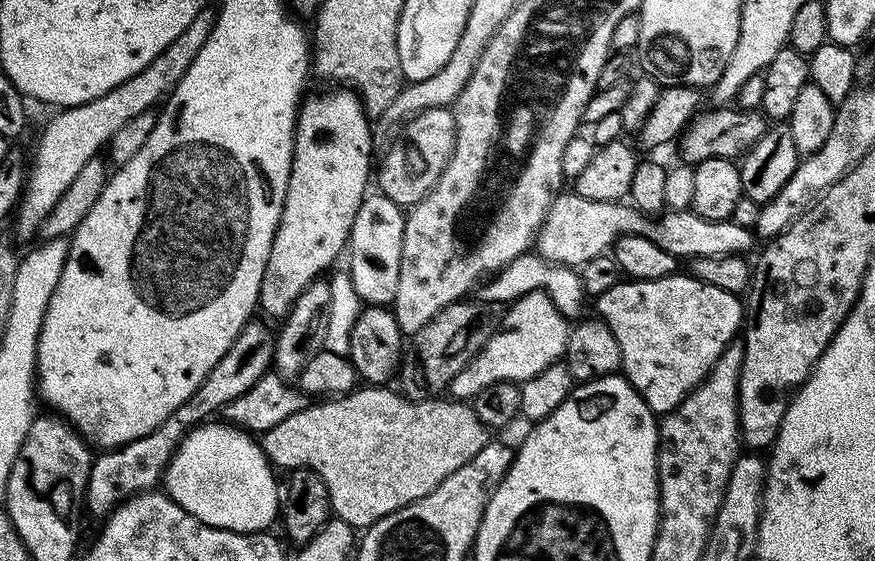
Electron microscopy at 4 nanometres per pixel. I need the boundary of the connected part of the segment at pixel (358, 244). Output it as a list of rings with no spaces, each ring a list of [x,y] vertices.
[[[379,190],[365,194],[358,206],[352,234],[348,237],[346,245],[346,257],[348,256],[346,271],[352,277],[354,290],[365,305],[388,306],[396,299],[405,219],[405,209],[390,198],[386,198],[386,194]]]

